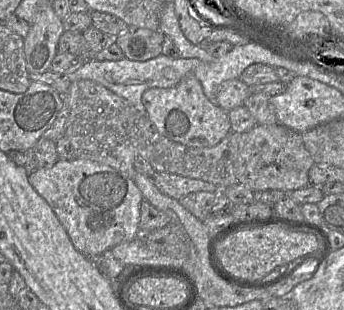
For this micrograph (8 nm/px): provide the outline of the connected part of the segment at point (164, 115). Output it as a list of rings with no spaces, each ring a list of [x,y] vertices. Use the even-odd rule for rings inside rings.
[[[194,73],[185,75],[173,87],[146,90],[142,95],[142,102],[147,117],[159,133],[182,145],[195,148],[213,147],[231,132],[229,111],[209,101]]]

